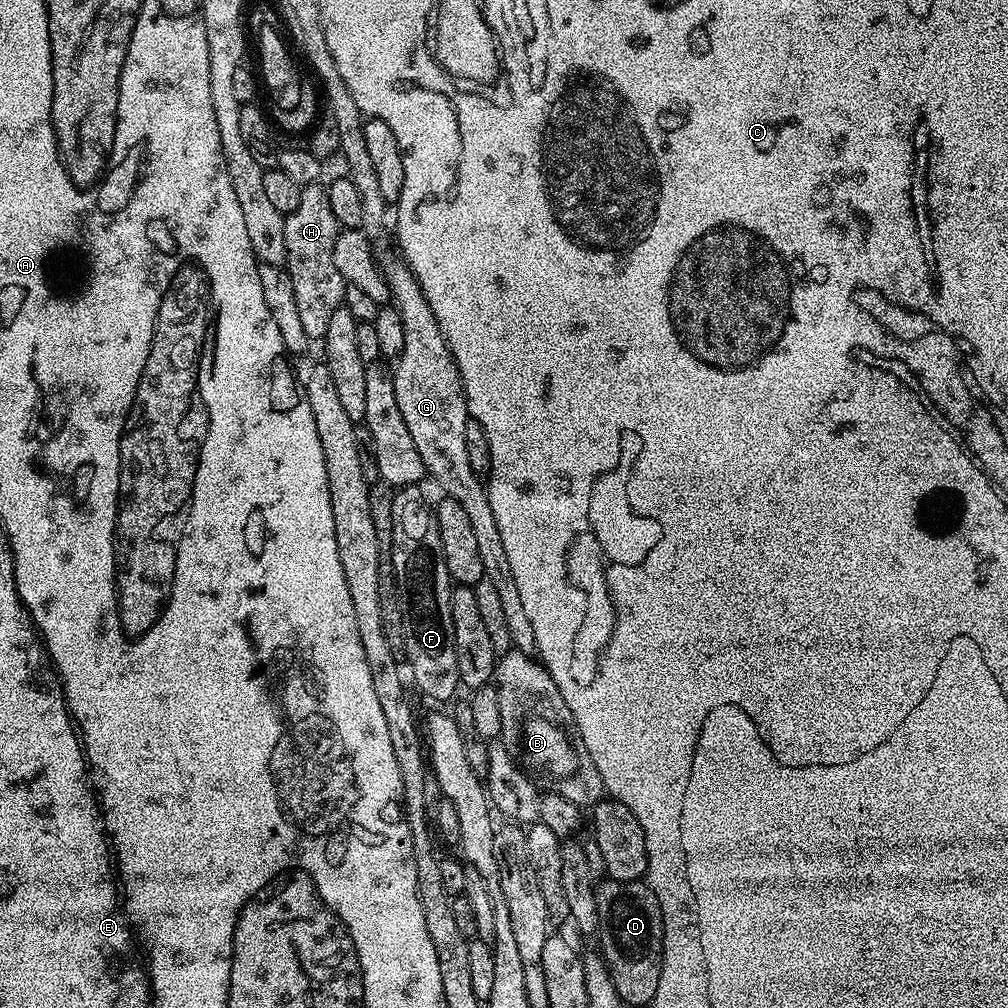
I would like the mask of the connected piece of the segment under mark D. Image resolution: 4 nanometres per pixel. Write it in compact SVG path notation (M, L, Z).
M604 878L596 885L596 901L598 902L598 945L604 963L608 966L608 973L614 982L614 990L624 999L625 1005L651 1005L654 994L658 994L658 978L660 967L664 965L664 919L656 895L647 883L639 880L614 880Z

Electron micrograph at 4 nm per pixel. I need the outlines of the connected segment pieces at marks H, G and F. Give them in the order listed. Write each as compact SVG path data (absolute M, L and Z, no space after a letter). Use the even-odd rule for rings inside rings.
M317 182L302 187L302 198L298 210L284 217L288 263L286 270L294 282L294 302L298 302L298 315L302 318L302 330L306 330L309 341L323 341L330 314L344 303L345 282L334 266L334 242L342 231L340 223L330 210L327 187Z
M395 259L389 262L388 268L386 264L384 280L392 295L391 303L398 314L402 314L402 327L406 333L406 343L402 346L402 354L394 361L392 372L394 394L398 397L398 410L402 410L402 422L406 422L410 438L414 438L414 446L418 446L418 454L422 454L425 473L436 479L437 486L444 491L447 499L460 503L474 525L484 576L490 578L490 583L498 589L498 598L506 613L506 626L510 626L513 649L535 657L534 626L530 626L530 618L522 607L522 594L518 594L518 585L514 582L510 562L506 559L506 549L502 547L502 534L498 534L498 522L494 522L494 510L490 510L485 481L474 474L474 469L470 467L470 457L466 454L466 422L470 417L458 366L434 318L434 310L430 310L430 302L426 302L422 286L418 286L418 278L403 259Z
M413 486L411 488L399 489L394 498L394 526L392 527L392 569L396 575L396 585L400 591L400 605L402 606L402 614L404 615L404 646L403 655L408 655L408 664L412 667L412 680L429 696L432 700L448 700L455 694L456 688L461 687L460 675L458 674L458 650L454 646L454 618L450 618L450 598L454 581L450 578L450 574L446 570L446 562L444 561L444 551L442 550L442 538L438 534L438 522L433 505L428 505L428 500L424 497L423 487Z

